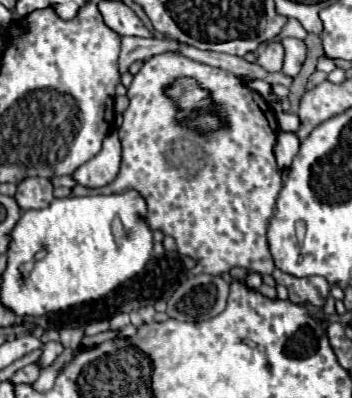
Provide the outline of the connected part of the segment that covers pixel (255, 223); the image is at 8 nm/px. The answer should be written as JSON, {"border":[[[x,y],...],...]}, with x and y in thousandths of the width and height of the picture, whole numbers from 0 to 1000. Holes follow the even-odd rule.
{"border":[[[440,138],[440,143],[418,148],[406,158],[401,178],[378,193],[378,209],[361,224],[361,244],[372,259],[361,269],[361,279],[349,284],[349,314],[338,319],[349,405],[344,405],[344,430],[338,430],[332,450],[287,475],[247,475],[247,470],[213,465],[202,475],[196,495],[321,490],[321,485],[355,485],[355,480],[384,475],[418,510],[412,560],[423,565],[423,575],[435,575],[435,580],[452,575],[469,590],[486,590],[503,606],[509,636],[548,646],[560,656],[560,666],[543,676],[543,686],[628,691],[628,686],[651,681],[656,671],[690,671],[690,676],[707,676],[707,681],[724,681],[741,691],[770,691],[787,711],[810,716],[821,726],[832,761],[884,761],[895,771],[918,771],[923,751],[935,741],[929,701],[901,696],[901,691],[838,696],[838,691],[804,686],[781,671],[770,631],[764,631],[759,570],[764,570],[764,550],[781,525],[787,490],[804,470],[798,430],[793,430],[793,420],[781,410],[781,389],[776,389],[776,364],[781,364],[781,349],[793,334],[793,309],[776,289],[770,264],[730,229],[707,224],[679,193],[656,188],[651,178],[622,178],[616,168],[554,158],[543,148],[520,148],[520,138]],[[520,193],[554,198],[554,209],[594,234],[594,244],[605,254],[599,269],[639,299],[639,319],[628,319],[622,329],[565,334],[577,349],[577,369],[588,369],[594,405],[588,405],[588,420],[577,420],[577,430],[565,430],[565,440],[554,440],[554,450],[520,450],[520,440],[509,440],[509,420],[474,420],[474,405],[469,405],[469,379],[474,379],[480,354],[491,354],[497,344],[548,339],[548,324],[531,319],[531,304],[548,289],[509,304],[503,299],[509,269],[497,264],[497,254],[480,239],[469,239],[469,224]]]}

